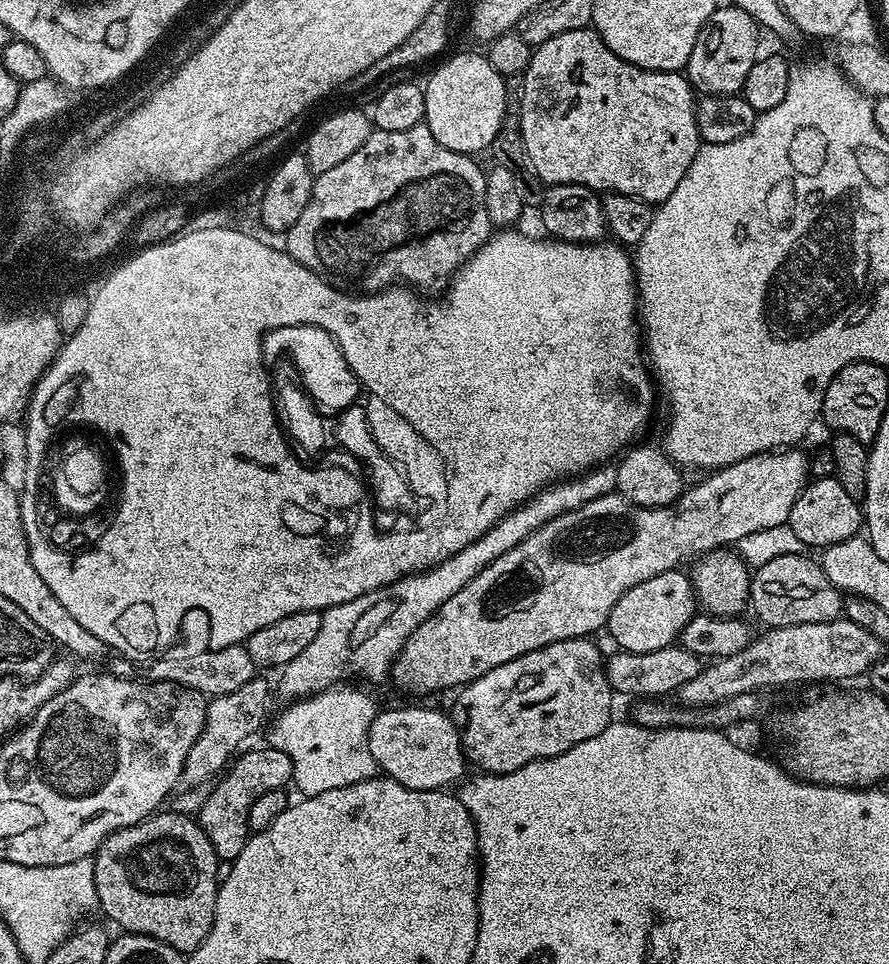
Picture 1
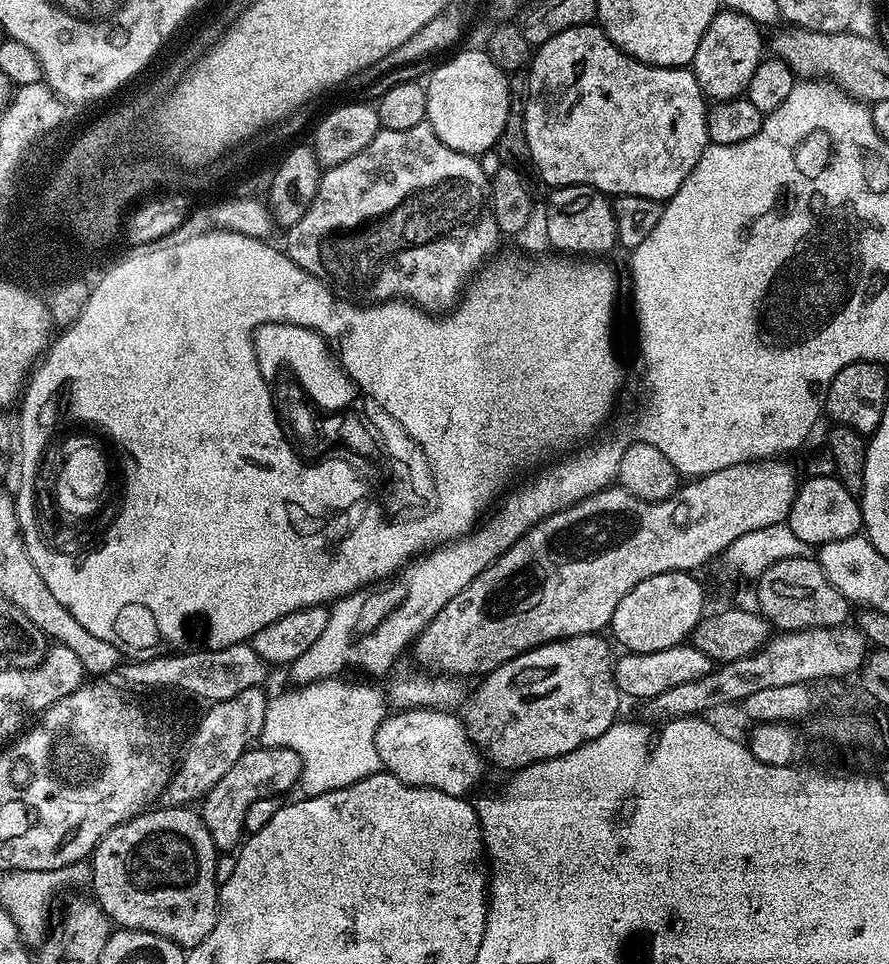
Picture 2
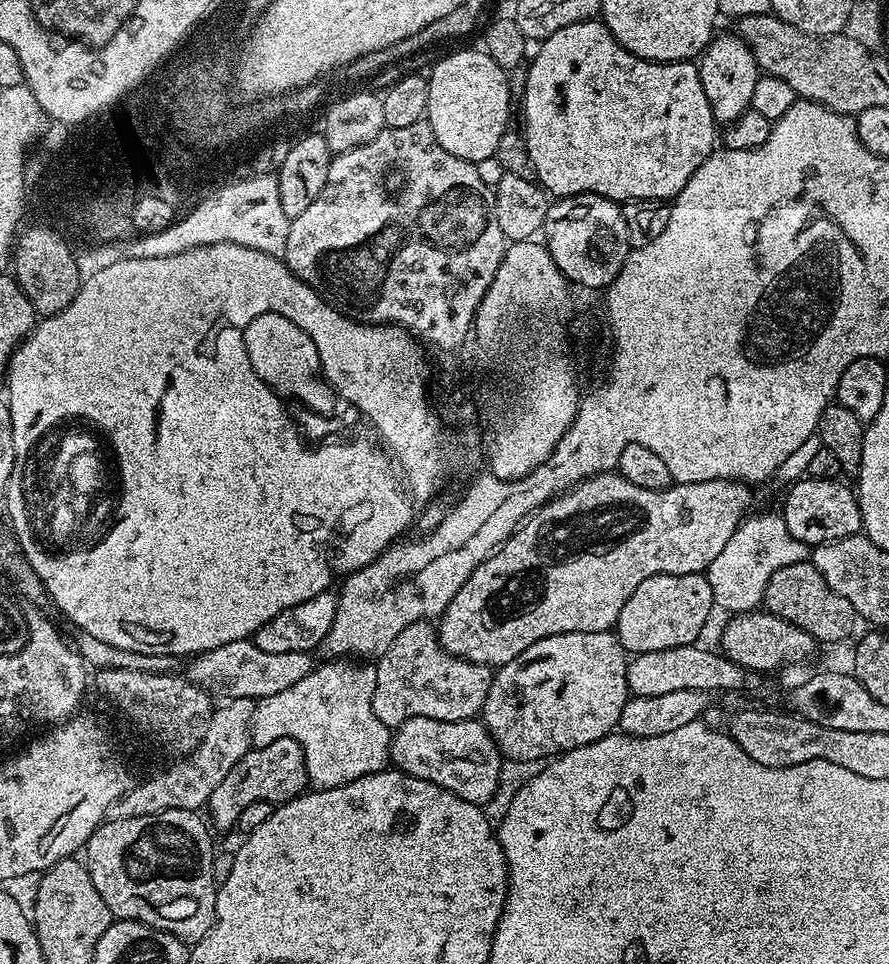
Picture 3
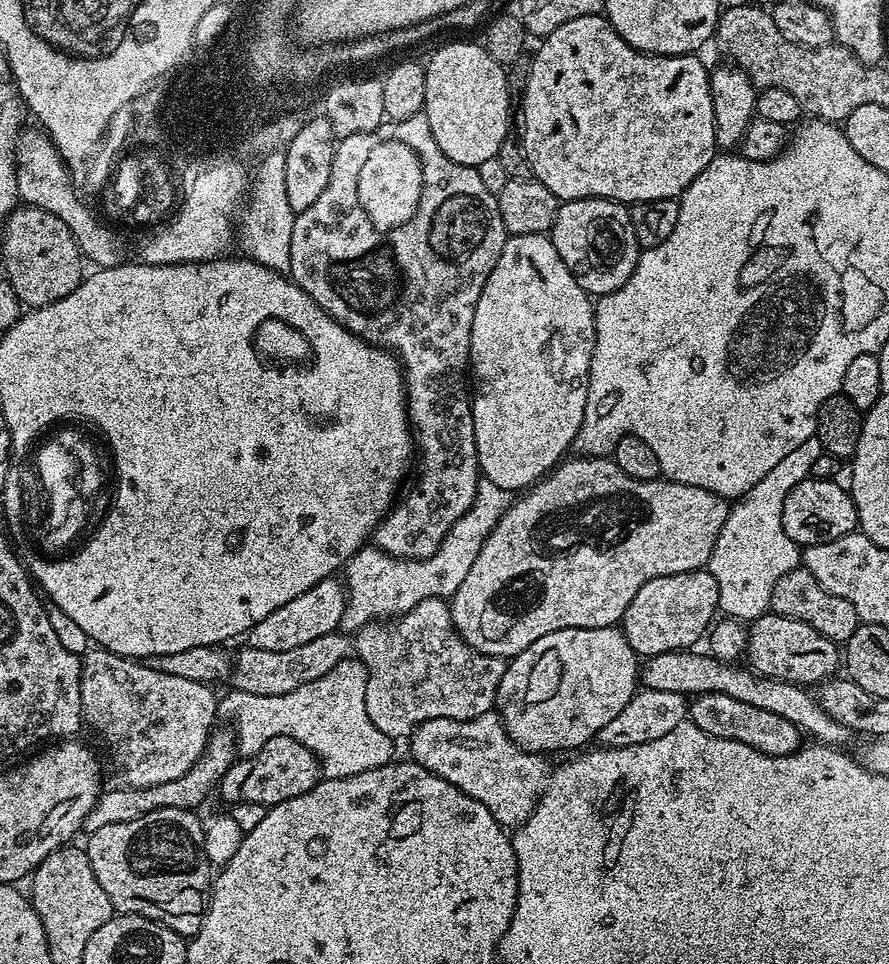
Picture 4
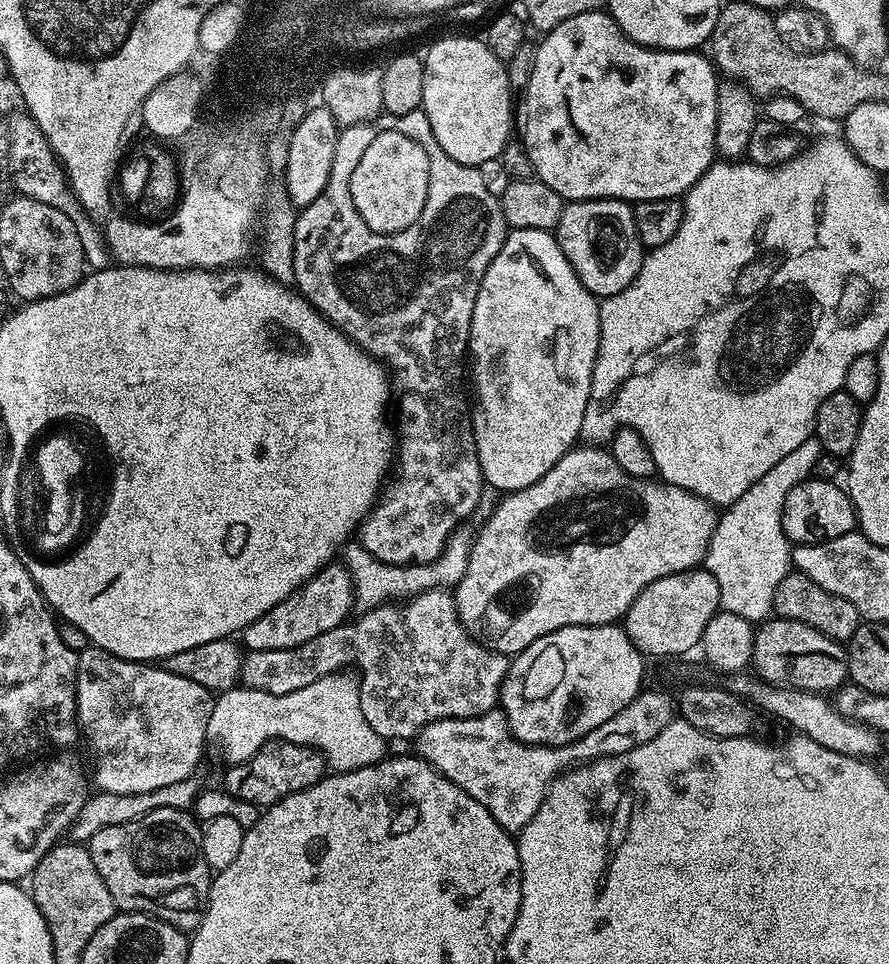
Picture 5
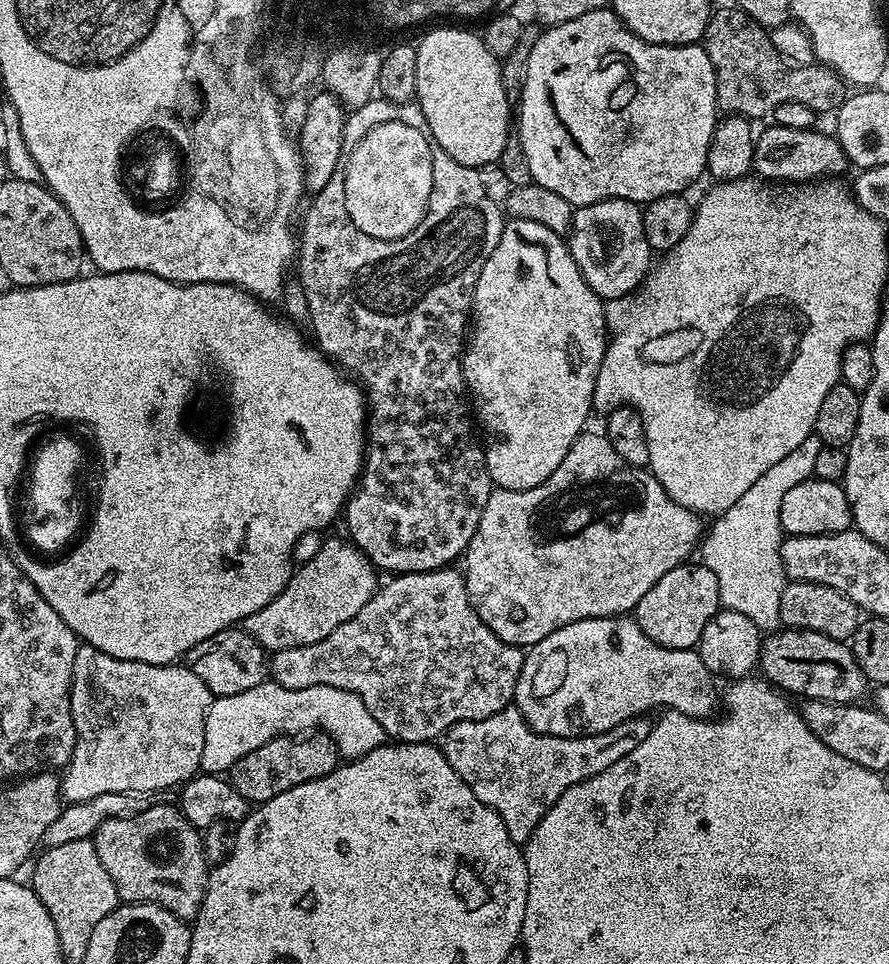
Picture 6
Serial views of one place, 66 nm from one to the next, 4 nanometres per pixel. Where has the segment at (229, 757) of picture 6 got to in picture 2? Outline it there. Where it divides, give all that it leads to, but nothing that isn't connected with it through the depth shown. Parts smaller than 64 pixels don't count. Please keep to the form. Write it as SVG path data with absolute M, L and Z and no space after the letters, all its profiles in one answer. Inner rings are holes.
M329 678L292 686L289 692L273 695L268 701L259 743L265 748L289 748L302 758L298 788L304 796L345 788L381 771L376 724L360 720L360 696L370 695L372 688L344 679Z

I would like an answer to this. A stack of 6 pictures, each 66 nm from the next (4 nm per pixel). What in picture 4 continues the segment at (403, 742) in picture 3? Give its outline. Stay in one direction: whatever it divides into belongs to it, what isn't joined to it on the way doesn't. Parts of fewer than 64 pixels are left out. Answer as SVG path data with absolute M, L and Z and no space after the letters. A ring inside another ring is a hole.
M495 710L473 720L427 720L412 733L410 743L411 759L415 763L482 802L506 830L521 828L532 817L540 793L548 783L550 767L544 761L547 759L539 752L524 752L517 748L504 729L500 713Z

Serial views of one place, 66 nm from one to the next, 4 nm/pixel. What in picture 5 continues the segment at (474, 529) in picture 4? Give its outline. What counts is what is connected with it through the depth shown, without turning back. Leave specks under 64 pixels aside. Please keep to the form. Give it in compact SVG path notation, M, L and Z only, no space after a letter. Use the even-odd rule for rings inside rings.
M460 530L454 532L451 539L448 540L448 545L444 547L444 553L437 560L429 564L384 564L378 558L371 556L358 542L349 543L343 549L342 560L348 572L352 575L355 603L364 610L379 608L385 602L392 602L399 598L413 596L419 592L424 592L426 589L459 585L460 579L466 574L468 549L470 547L469 537L464 537L462 533L463 531Z

